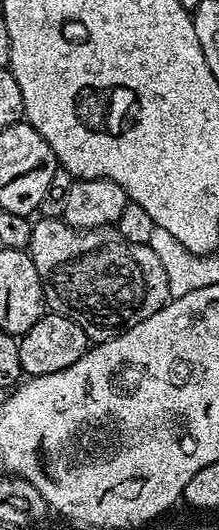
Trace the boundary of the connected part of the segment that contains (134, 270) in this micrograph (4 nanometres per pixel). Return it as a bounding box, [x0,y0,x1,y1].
[26,219,170,342]

